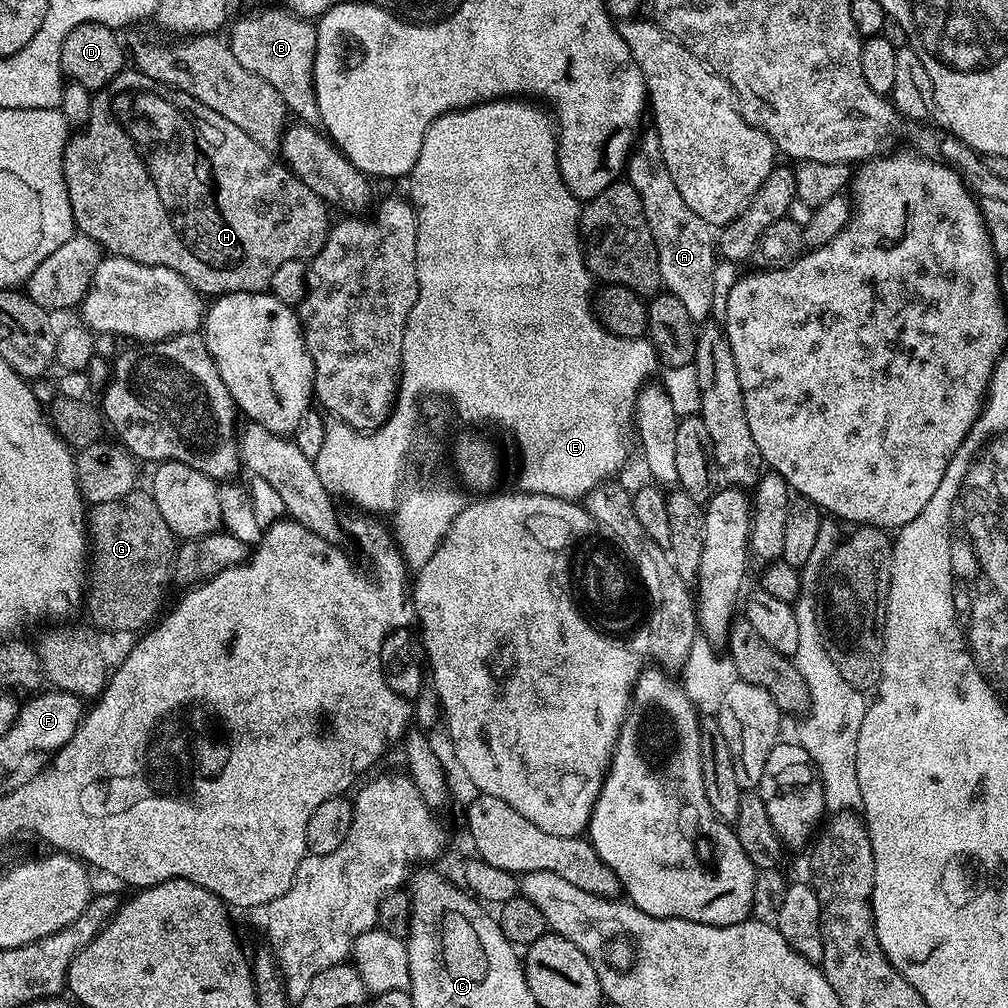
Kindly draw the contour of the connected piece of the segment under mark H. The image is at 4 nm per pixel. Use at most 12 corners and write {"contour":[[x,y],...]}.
{"contour":[[118,73],[69,135],[77,229],[208,298],[311,261],[329,205]]}

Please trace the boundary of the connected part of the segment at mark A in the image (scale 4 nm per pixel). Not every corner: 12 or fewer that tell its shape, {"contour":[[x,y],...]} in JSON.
{"contour":[[655,131],[626,183],[642,198],[663,287],[694,322],[712,312],[713,229],[666,170]]}

